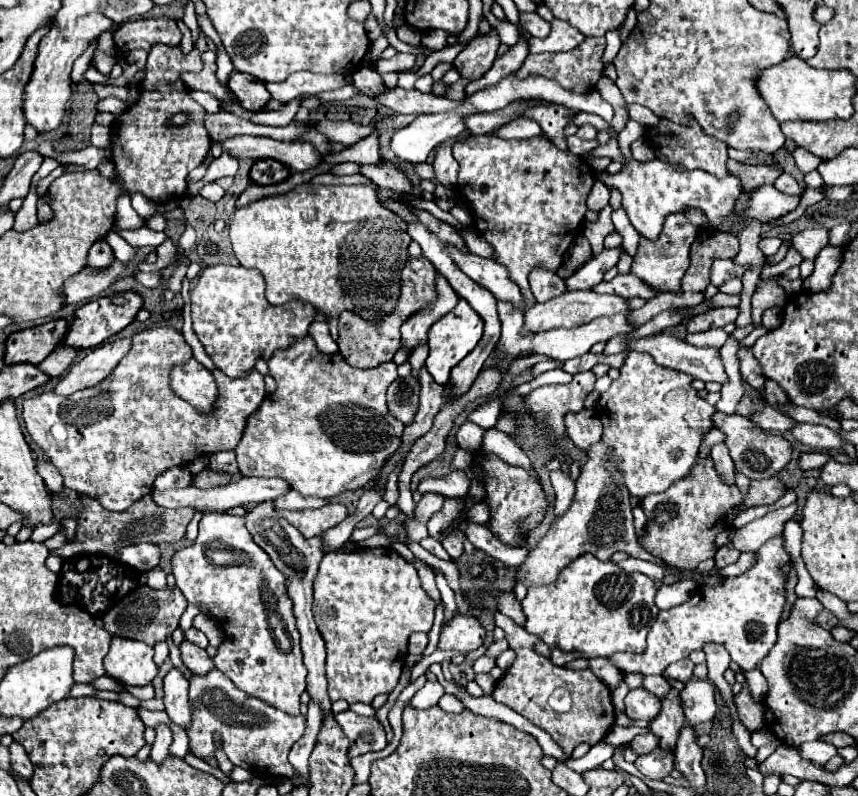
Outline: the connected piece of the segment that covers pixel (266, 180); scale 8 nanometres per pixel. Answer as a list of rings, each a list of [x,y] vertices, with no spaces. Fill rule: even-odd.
[[[256,160],[250,178],[258,186],[268,186],[268,184],[278,184],[290,176],[290,168],[282,162],[276,160]]]

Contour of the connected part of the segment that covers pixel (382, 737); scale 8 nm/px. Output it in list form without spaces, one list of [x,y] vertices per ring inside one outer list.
[[[352,710],[336,714],[336,722],[350,740],[350,758],[366,754],[370,750],[382,750],[386,746],[386,732],[376,716],[358,716]]]

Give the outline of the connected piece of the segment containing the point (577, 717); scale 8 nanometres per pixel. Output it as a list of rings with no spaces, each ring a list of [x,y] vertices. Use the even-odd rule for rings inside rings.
[[[494,612],[494,622],[506,632],[506,640],[510,648],[516,652],[516,660],[496,682],[492,698],[510,706],[518,714],[526,716],[530,722],[540,726],[542,730],[546,730],[566,754],[572,754],[572,750],[582,742],[588,742],[590,746],[598,744],[614,724],[614,706],[610,698],[610,688],[600,678],[596,678],[588,668],[566,670],[554,666],[548,658],[536,654],[532,650],[532,644],[538,642],[538,638],[534,638],[534,634],[528,634],[524,628],[516,626],[508,616]],[[556,688],[568,690],[568,694],[572,696],[572,708],[568,712],[556,712],[548,704],[548,698]]]

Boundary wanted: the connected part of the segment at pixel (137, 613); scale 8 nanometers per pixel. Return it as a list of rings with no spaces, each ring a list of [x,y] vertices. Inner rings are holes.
[[[136,586],[130,594],[118,600],[102,616],[102,622],[104,622],[104,630],[110,632],[110,636],[140,640],[146,642],[148,646],[154,646],[158,642],[166,642],[168,636],[172,636],[184,610],[186,610],[186,598],[176,586],[166,586],[162,590],[154,590],[150,586]]]

